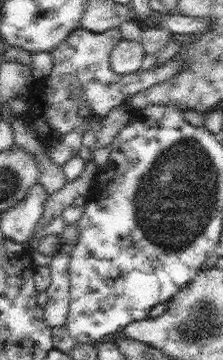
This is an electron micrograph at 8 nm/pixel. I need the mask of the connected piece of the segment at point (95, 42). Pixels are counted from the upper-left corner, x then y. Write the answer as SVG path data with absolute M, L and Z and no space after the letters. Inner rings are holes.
M79 27L71 33L64 42L51 50L53 68L48 78L37 79L28 89L26 99L28 108L24 114L25 122L34 129L38 139L44 141L45 145L52 145L55 141L64 138L66 133L76 132L80 129L82 134L91 130L96 134L102 127L103 115L113 108L126 105L126 99L144 89L162 83L172 75L182 72L184 60L172 57L162 66L154 65L144 71L136 71L128 74L118 74L111 69L109 58L114 45L123 39L119 28L107 32L90 32L86 28ZM74 86L82 88L82 100L90 104L94 114L90 117L82 117L78 114L78 99L70 95Z

